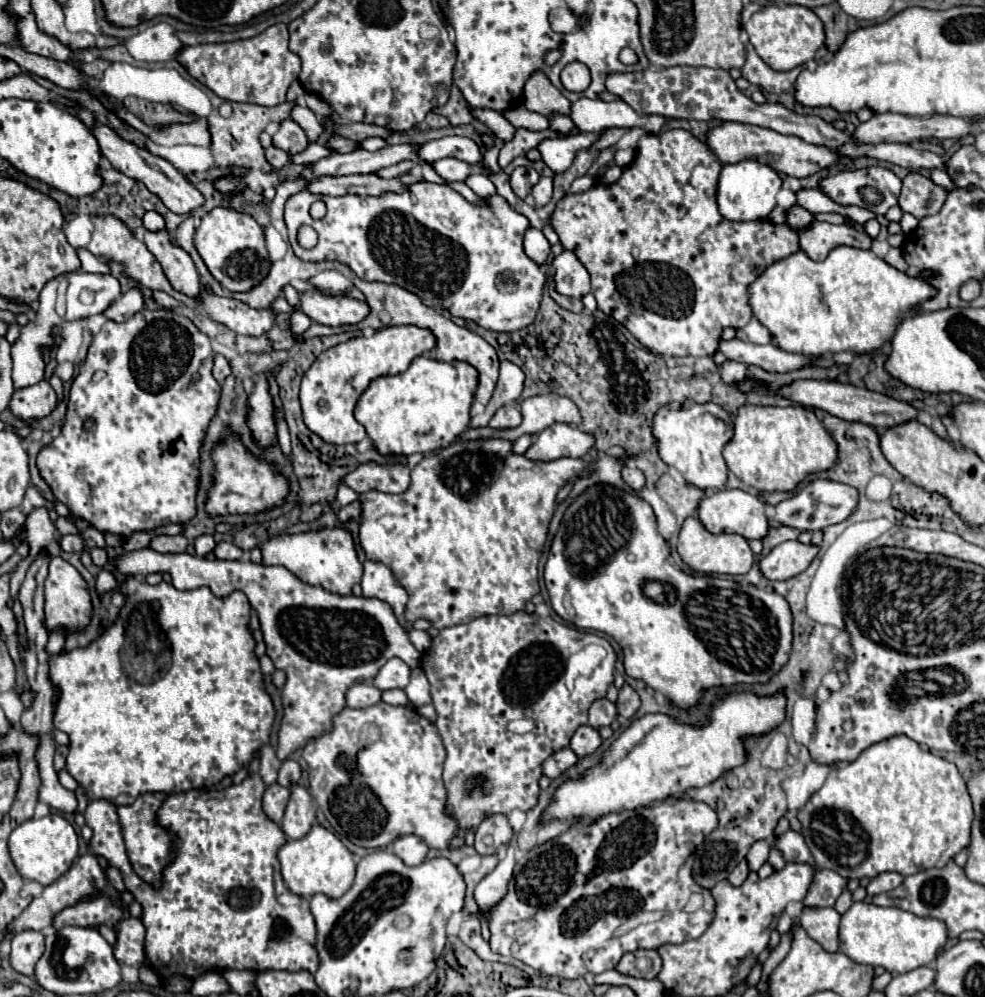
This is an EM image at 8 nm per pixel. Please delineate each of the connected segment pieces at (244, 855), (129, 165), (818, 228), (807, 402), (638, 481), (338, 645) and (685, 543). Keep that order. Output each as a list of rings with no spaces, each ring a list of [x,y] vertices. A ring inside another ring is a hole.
[[[259,773],[247,775],[239,785],[229,785],[225,789],[213,789],[213,791],[199,791],[199,789],[191,789],[189,793],[175,793],[165,797],[165,805],[161,805],[161,809],[157,809],[157,825],[165,825],[165,829],[169,829],[171,837],[173,837],[173,859],[165,865],[163,873],[161,873],[161,885],[153,887],[147,881],[143,881],[141,877],[137,877],[137,873],[133,871],[133,867],[129,865],[129,857],[125,851],[125,841],[121,837],[121,821],[117,817],[117,807],[111,801],[89,801],[87,811],[85,811],[85,821],[87,825],[93,829],[93,837],[89,841],[89,849],[95,857],[103,857],[107,859],[107,863],[115,869],[119,869],[123,883],[127,887],[129,893],[133,893],[133,899],[137,903],[141,903],[143,913],[141,913],[141,923],[145,925],[145,957],[147,957],[147,965],[163,979],[169,981],[171,977],[187,977],[187,979],[197,979],[207,971],[227,971],[227,969],[255,969],[255,971],[267,971],[267,969],[281,969],[281,971],[317,971],[319,959],[317,959],[317,951],[315,951],[315,921],[313,915],[309,911],[309,901],[305,897],[299,897],[295,893],[291,893],[289,903],[283,899],[281,895],[281,872],[277,859],[277,852],[281,849],[281,845],[285,845],[287,837],[283,833],[283,829],[271,821],[263,807],[261,807],[261,799],[265,793],[265,783],[261,779]]]
[[[95,125],[95,127],[93,127],[93,135],[95,135],[97,141],[99,141],[101,153],[111,161],[111,165],[113,165],[115,169],[119,169],[121,173],[125,173],[127,177],[133,177],[133,179],[145,183],[147,189],[149,189],[151,193],[155,193],[155,195],[165,203],[165,207],[171,209],[173,213],[177,213],[177,215],[189,215],[189,213],[193,213],[195,209],[199,209],[199,207],[205,205],[205,197],[203,197],[203,195],[185,179],[185,175],[183,175],[177,167],[173,167],[169,161],[151,155],[147,149],[139,149],[139,147],[135,147],[133,143],[123,141],[123,139],[121,139],[111,127],[107,127],[107,125]]]
[[[813,221],[813,229],[799,233],[801,249],[815,261],[823,261],[827,253],[839,245],[855,249],[871,249],[871,239],[849,225],[833,225],[825,221]]]
[[[795,381],[779,389],[779,395],[803,407],[815,407],[845,421],[861,421],[875,429],[891,429],[893,425],[903,425],[905,421],[917,421],[917,415],[919,415],[919,409],[915,409],[905,401],[897,401],[883,393],[875,393],[875,391],[861,389],[851,383],[839,383],[839,381]]]
[[[625,465],[623,471],[621,471],[621,477],[623,477],[623,481],[625,481],[633,491],[641,491],[641,489],[645,487],[645,477],[643,477],[643,473],[641,473],[639,469],[635,469],[635,467]]]
[[[149,547],[133,553],[121,555],[117,561],[117,571],[127,575],[137,573],[169,573],[171,583],[175,589],[197,589],[209,587],[217,597],[227,597],[229,593],[243,591],[251,603],[251,607],[259,615],[259,625],[263,633],[263,641],[267,645],[267,655],[271,657],[275,669],[285,671],[287,681],[281,689],[281,703],[283,703],[283,719],[277,733],[277,757],[283,761],[293,751],[303,749],[313,737],[321,737],[333,729],[333,717],[345,709],[345,693],[357,683],[371,683],[373,677],[379,673],[385,661],[399,657],[411,669],[419,665],[421,653],[411,645],[407,629],[397,621],[393,607],[385,601],[373,597],[355,597],[331,593],[317,585],[307,585],[299,581],[293,573],[287,573],[285,567],[265,567],[257,563],[241,563],[241,561],[219,561],[219,559],[199,559],[189,553],[181,555],[161,555]]]
[[[689,517],[683,523],[681,533],[679,533],[677,553],[693,571],[703,573],[703,575],[739,575],[739,573],[747,573],[755,563],[753,551],[751,551],[747,539],[743,539],[741,535],[735,535],[735,533],[713,535],[701,525],[701,521],[697,517]]]

